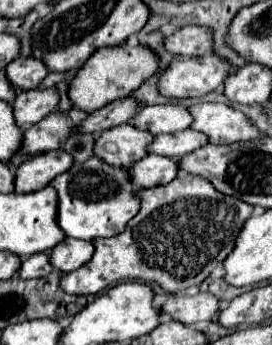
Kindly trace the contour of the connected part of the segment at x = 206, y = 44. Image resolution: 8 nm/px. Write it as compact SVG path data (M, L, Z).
M183 26L165 38L165 48L177 56L197 58L213 52L213 34L205 26Z

